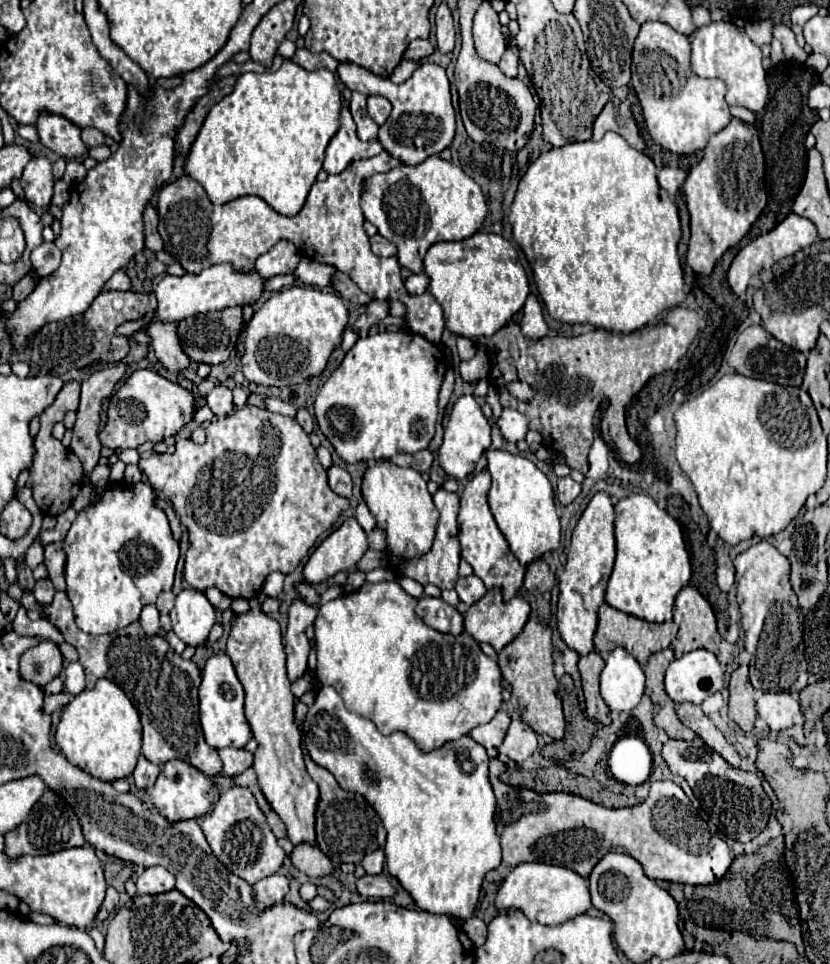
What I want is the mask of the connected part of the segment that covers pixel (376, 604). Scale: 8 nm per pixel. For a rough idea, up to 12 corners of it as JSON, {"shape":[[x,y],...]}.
{"shape":[[396,581],[318,609],[322,685],[424,751],[502,705],[498,663]]}

